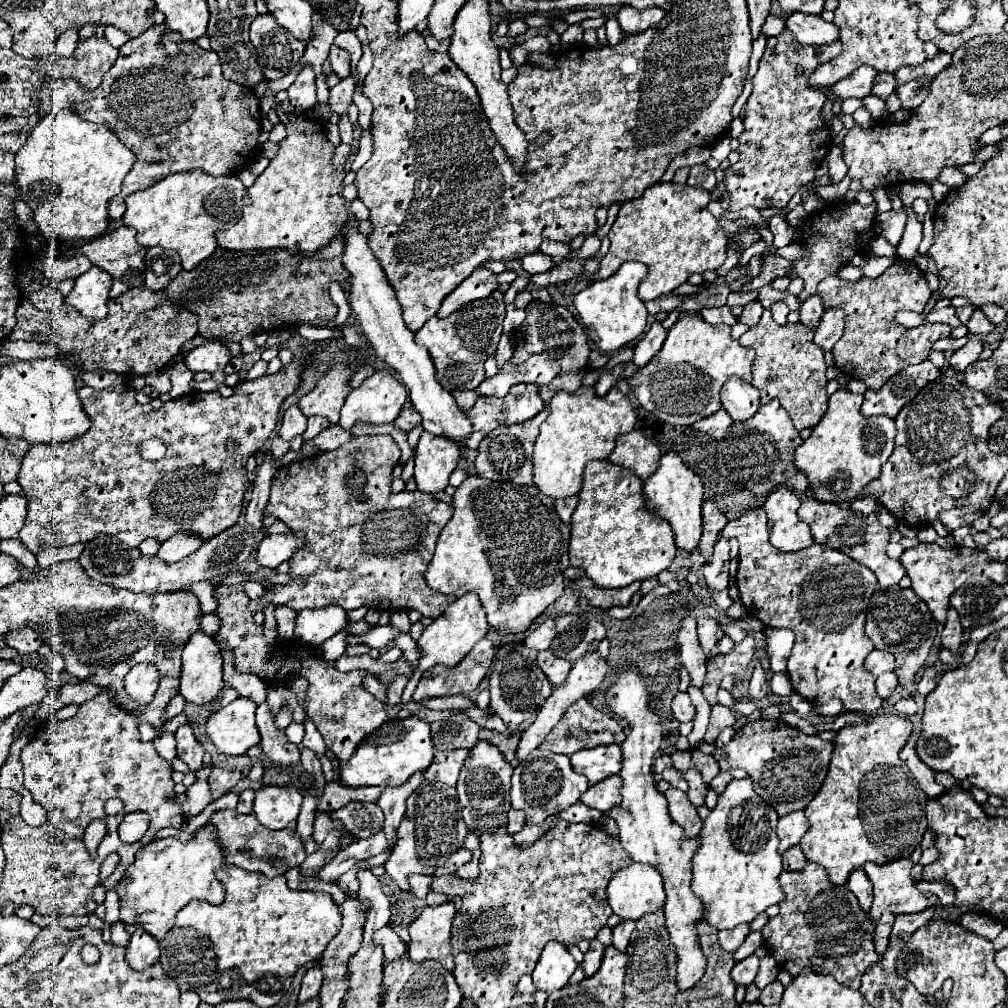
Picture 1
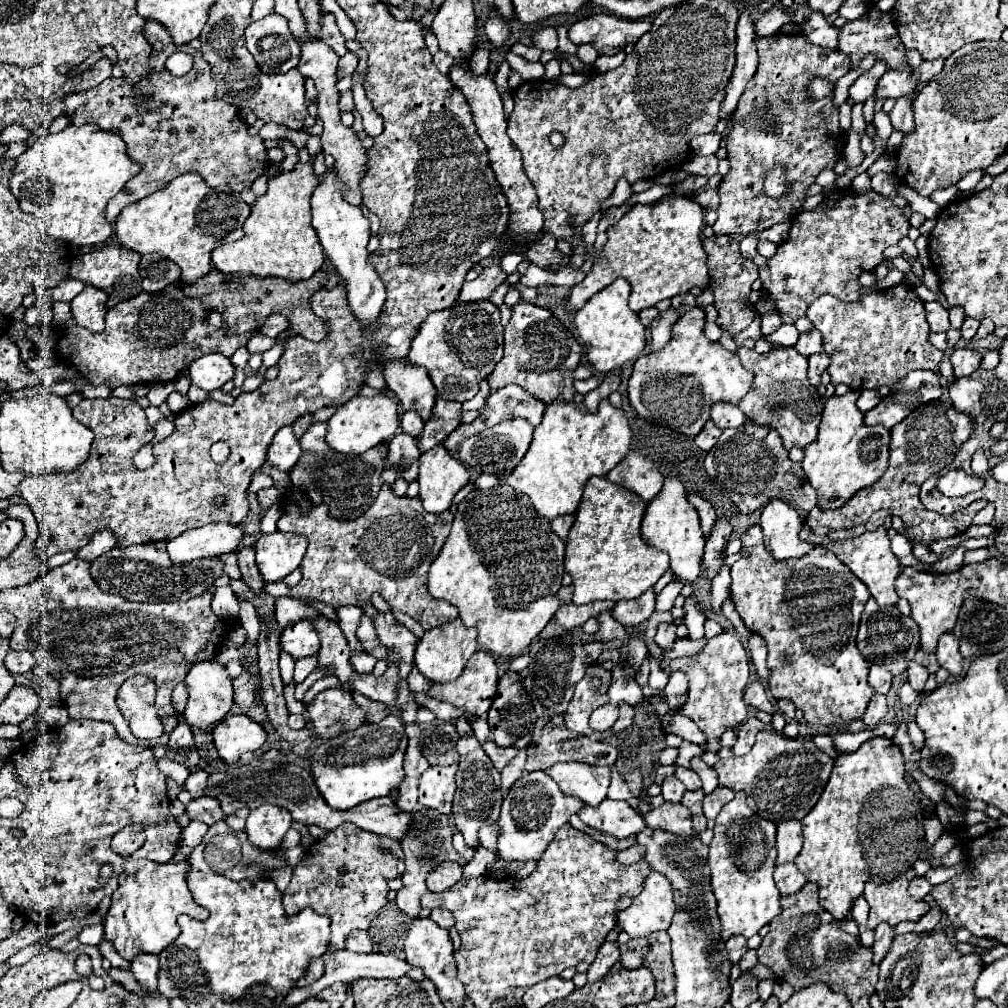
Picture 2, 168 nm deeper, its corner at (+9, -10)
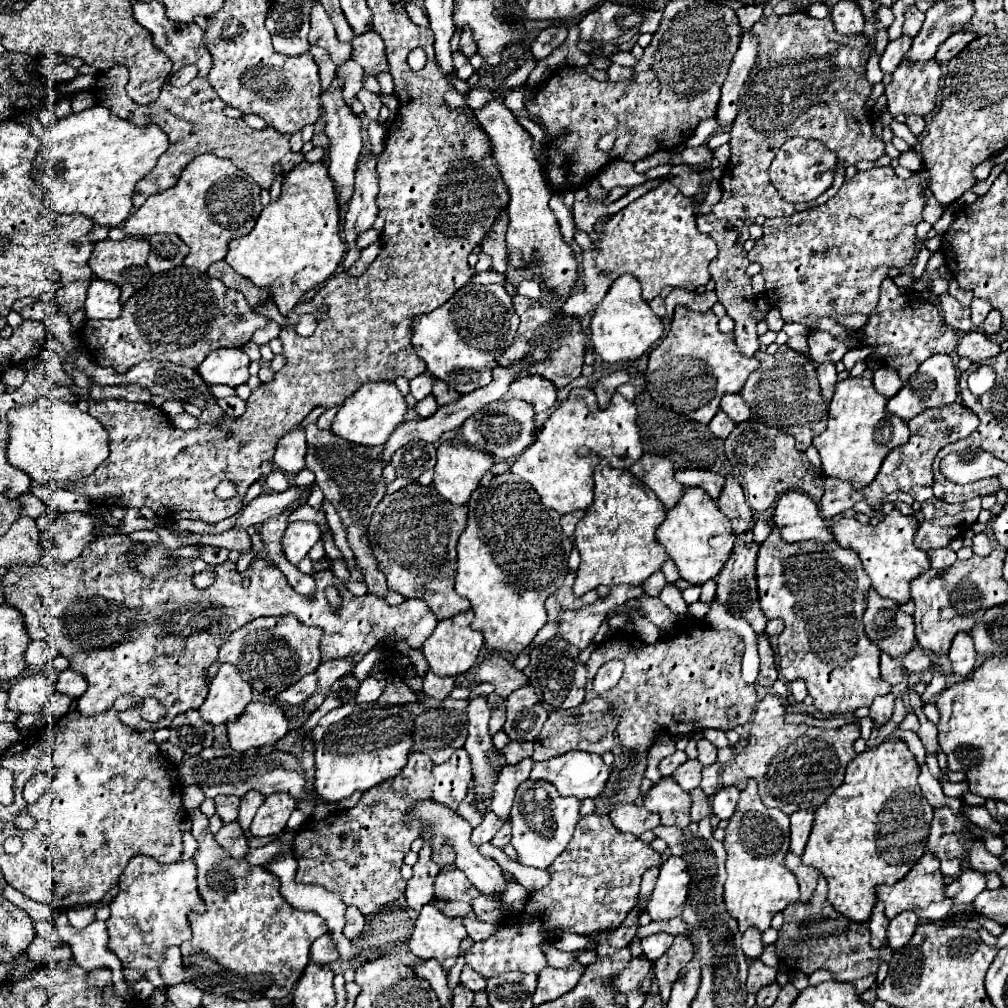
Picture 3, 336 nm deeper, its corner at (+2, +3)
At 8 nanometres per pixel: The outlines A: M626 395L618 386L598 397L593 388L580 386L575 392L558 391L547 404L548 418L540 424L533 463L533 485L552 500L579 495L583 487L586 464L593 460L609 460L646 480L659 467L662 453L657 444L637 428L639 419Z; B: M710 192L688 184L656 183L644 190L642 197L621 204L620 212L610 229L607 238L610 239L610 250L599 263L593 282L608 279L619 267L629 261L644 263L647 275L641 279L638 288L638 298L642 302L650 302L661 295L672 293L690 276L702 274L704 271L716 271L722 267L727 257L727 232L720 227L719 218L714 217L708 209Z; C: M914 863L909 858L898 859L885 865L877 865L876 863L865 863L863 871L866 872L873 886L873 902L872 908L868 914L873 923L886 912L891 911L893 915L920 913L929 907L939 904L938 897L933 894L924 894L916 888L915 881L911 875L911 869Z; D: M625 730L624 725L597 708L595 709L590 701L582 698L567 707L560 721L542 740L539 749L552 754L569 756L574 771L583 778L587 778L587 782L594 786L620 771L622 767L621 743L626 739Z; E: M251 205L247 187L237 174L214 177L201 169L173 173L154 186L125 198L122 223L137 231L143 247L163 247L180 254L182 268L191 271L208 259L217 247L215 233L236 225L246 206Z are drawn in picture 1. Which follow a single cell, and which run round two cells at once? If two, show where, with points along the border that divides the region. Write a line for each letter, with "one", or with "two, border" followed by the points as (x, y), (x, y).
A: two, border (636, 428), (625, 432), (616, 440), (614, 450), (609, 455), (609, 459)
B: one
C: one
D: two, border (620, 745), (610, 743), (608, 745), (593, 746), (577, 750), (569, 756)
E: one

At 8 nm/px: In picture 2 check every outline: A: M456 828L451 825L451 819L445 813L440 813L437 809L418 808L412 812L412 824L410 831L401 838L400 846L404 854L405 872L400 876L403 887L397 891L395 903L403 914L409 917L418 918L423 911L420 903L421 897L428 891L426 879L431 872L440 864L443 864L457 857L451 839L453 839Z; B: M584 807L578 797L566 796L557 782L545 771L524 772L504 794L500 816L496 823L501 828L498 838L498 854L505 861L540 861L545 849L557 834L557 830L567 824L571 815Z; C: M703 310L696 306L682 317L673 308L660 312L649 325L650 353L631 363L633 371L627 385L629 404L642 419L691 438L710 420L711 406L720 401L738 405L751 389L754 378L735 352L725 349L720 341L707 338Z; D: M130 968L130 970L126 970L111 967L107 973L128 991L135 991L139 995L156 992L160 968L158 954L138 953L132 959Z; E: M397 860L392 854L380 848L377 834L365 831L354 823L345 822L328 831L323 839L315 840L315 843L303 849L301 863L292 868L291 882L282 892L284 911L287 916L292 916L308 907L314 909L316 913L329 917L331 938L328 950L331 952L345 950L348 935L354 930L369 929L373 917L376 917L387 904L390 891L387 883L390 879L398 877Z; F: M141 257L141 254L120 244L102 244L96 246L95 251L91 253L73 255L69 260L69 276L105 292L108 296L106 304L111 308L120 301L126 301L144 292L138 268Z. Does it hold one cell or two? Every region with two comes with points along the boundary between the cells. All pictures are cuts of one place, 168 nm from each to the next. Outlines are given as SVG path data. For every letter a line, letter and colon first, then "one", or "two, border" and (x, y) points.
A: one
B: one
C: two, border (680, 317), (672, 325), (668, 341), (660, 348), (650, 352)
D: two, border (131, 970), (136, 981), (148, 991)
E: one
F: one

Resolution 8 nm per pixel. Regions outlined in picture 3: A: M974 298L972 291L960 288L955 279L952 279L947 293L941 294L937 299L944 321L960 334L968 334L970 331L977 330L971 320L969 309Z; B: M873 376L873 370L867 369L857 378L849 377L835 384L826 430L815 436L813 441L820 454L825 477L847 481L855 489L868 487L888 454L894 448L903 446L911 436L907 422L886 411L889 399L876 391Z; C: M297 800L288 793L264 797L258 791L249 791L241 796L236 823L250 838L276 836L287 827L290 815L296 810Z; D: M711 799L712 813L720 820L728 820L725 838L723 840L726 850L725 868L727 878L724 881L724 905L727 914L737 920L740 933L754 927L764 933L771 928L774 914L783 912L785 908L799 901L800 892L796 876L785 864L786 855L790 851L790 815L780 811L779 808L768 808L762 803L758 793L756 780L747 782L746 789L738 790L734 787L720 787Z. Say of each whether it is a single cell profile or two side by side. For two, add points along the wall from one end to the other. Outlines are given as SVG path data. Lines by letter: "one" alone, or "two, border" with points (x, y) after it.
A: two, border (947, 293), (958, 301), (968, 308)
B: one
C: two, border (265, 797), (251, 819), (248, 833)
D: two, border (741, 791), (736, 807), (728, 821)

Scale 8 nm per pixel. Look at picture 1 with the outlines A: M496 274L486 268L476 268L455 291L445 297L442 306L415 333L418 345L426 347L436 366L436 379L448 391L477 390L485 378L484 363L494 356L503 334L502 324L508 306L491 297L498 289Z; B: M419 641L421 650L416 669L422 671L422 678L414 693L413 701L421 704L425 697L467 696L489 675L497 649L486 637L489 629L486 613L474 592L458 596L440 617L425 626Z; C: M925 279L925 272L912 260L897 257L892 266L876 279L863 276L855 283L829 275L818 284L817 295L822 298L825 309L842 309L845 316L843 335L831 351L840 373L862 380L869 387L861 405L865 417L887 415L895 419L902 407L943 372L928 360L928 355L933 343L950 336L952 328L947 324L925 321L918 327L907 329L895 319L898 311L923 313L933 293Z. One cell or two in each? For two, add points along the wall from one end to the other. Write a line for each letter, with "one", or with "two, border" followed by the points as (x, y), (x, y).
A: two, border (490, 296), (471, 300), (445, 317), (436, 317)
B: two, border (485, 636), (456, 666), (434, 665), (422, 673)
C: two, border (927, 360), (917, 362), (900, 370), (877, 390), (869, 388)

